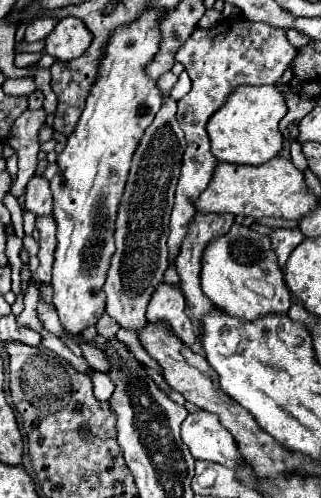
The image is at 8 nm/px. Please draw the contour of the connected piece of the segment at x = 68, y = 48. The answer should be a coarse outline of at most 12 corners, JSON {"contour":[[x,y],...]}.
{"contour":[[77,17],[61,19],[45,51],[61,61],[77,59],[93,35]]}

